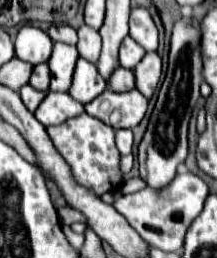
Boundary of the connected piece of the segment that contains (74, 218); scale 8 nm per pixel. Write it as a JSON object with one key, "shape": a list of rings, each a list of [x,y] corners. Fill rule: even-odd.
{"shape":[[[66,205],[57,211],[63,225],[71,225],[74,222],[82,222],[86,224],[86,218],[84,218],[84,215],[81,212],[74,210],[71,206]]]}

